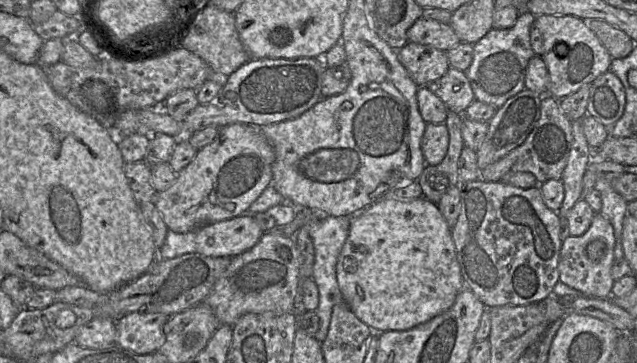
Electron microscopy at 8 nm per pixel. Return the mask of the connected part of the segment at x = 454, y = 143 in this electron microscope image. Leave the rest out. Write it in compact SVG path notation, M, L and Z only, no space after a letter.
M448 110L445 125L449 133L448 151L437 165L427 165L417 179L424 198L437 204L448 189L459 184L458 160L464 147L461 133L463 114Z

